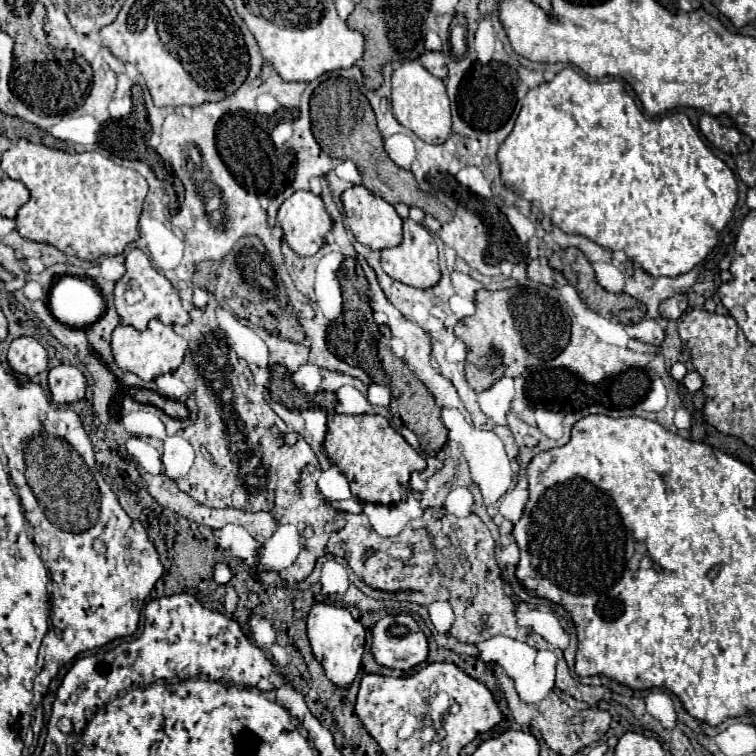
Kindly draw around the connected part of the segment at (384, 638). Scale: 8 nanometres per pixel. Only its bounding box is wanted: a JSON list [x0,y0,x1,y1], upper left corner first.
[372,614,428,670]

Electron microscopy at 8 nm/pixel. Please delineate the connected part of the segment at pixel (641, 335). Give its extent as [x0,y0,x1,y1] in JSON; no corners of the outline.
[624,318,664,346]

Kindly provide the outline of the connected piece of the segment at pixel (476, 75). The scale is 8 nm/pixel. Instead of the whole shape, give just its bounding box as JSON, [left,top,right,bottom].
[430,44,522,172]

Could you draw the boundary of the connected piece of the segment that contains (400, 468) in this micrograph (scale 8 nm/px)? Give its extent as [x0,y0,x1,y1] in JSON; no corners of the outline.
[324,414,426,504]

